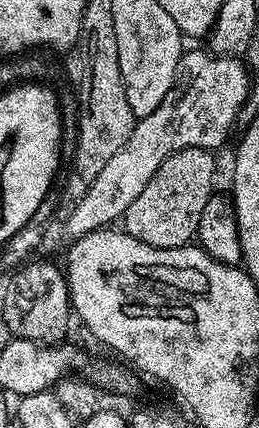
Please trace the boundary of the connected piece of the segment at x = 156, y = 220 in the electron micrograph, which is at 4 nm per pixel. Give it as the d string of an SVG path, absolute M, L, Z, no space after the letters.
M189 148L172 154L152 174L152 182L144 186L136 202L128 206L124 231L153 248L185 248L197 237L200 213L208 198L214 195L214 156L209 148Z

